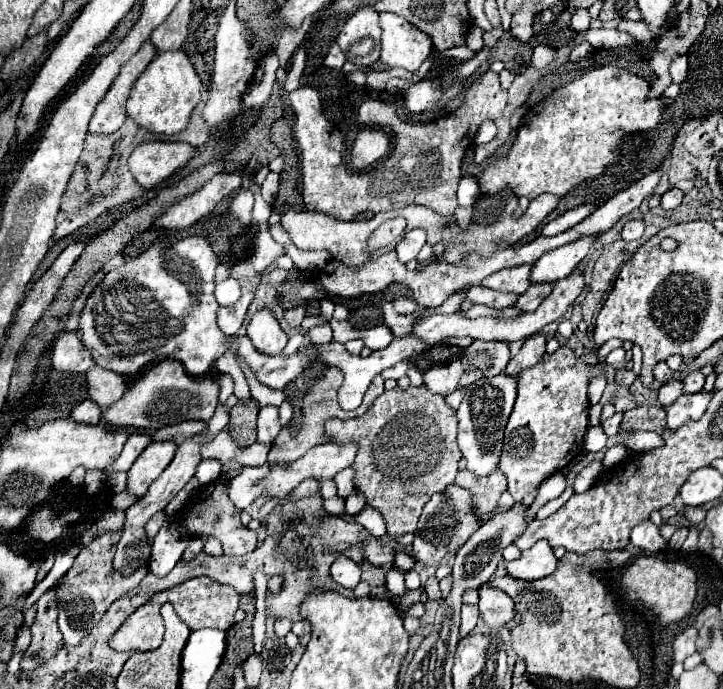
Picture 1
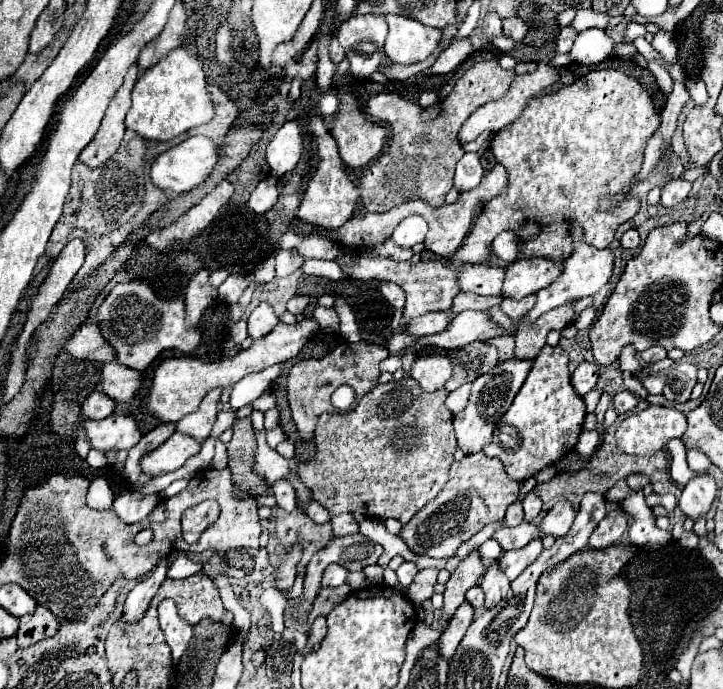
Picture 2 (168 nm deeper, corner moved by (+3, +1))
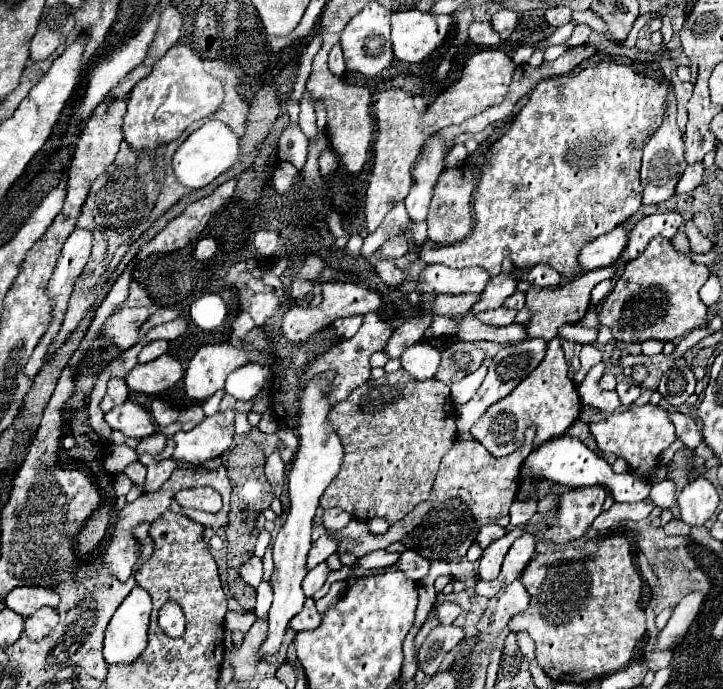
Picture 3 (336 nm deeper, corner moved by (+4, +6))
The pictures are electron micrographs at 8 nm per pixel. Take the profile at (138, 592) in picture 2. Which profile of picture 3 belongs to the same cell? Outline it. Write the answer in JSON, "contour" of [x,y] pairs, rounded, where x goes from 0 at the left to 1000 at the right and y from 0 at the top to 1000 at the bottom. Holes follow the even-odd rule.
{"contour":[[[189,849],[159,887],[145,916],[142,954],[148,965],[181,962],[195,954],[203,936],[206,896],[209,866],[201,855]]]}

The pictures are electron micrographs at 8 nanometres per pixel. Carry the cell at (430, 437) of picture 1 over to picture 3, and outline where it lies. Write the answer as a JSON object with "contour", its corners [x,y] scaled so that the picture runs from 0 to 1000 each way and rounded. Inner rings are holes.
{"contour":[[[552,536],[546,541],[533,541],[524,550],[510,550],[477,582],[466,585],[455,599],[455,611],[472,634],[477,663],[469,689],[444,718],[444,736],[480,739],[480,745],[497,756],[527,750],[544,762],[546,756],[555,756],[577,730],[588,727],[588,721],[596,716],[599,692],[604,689],[610,663],[632,637],[629,597],[621,570],[621,559],[604,550],[577,553],[560,536]]]}

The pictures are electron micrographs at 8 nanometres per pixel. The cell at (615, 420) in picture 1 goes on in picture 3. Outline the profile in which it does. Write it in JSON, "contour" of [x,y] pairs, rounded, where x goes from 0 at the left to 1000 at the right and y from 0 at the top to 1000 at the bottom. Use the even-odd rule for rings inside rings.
{"contour":[[[856,556],[853,570],[856,570],[856,579],[862,588],[873,588],[884,576],[887,562],[881,556]]]}

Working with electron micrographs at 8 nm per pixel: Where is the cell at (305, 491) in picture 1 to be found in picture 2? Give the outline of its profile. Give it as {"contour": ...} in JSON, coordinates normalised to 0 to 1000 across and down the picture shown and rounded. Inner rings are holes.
{"contour":[[[387,697],[382,705],[376,705],[379,711],[379,720],[382,720],[382,729],[387,737],[393,740],[407,740],[409,737],[409,714],[407,714],[407,705],[398,700],[398,697]]]}

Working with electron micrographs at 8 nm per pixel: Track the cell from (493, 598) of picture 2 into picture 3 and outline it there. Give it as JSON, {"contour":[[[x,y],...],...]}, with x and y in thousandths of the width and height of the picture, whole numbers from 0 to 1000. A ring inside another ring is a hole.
{"contour":[[[718,766],[704,771],[698,779],[682,785],[671,800],[668,800],[668,808],[665,808],[665,820],[663,820],[663,837],[671,840],[671,843],[679,843],[690,835],[693,829],[693,817],[696,817],[696,808],[701,806],[704,794],[710,791],[710,785],[715,779],[721,779],[723,775]]]}

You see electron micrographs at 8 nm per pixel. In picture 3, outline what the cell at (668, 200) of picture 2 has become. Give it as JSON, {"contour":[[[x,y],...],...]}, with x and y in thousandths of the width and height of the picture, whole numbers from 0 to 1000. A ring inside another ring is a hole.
{"contour":[[[959,237],[947,245],[942,263],[936,266],[936,280],[953,280],[959,277],[964,269],[970,269],[970,260],[972,260],[972,248],[975,248],[975,239],[972,237]]]}

